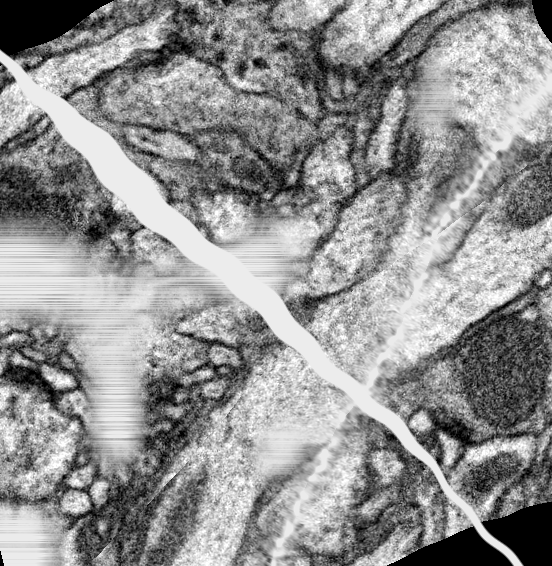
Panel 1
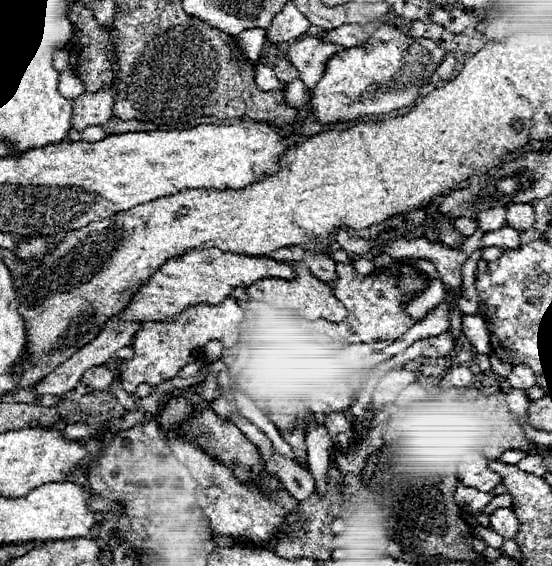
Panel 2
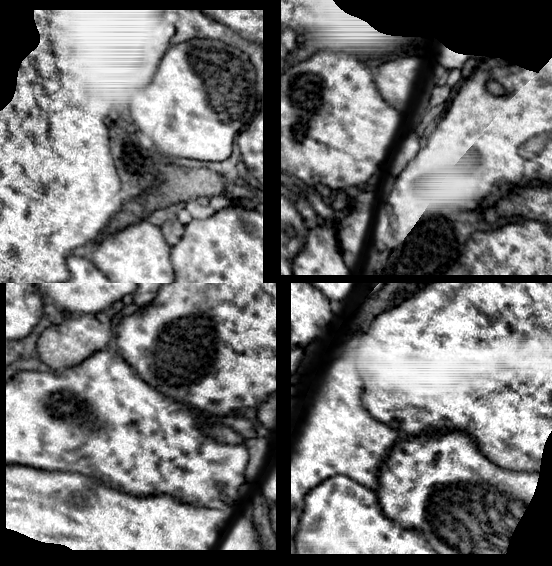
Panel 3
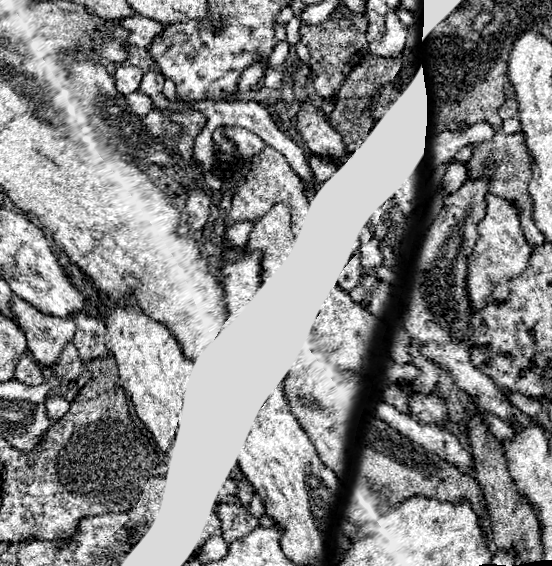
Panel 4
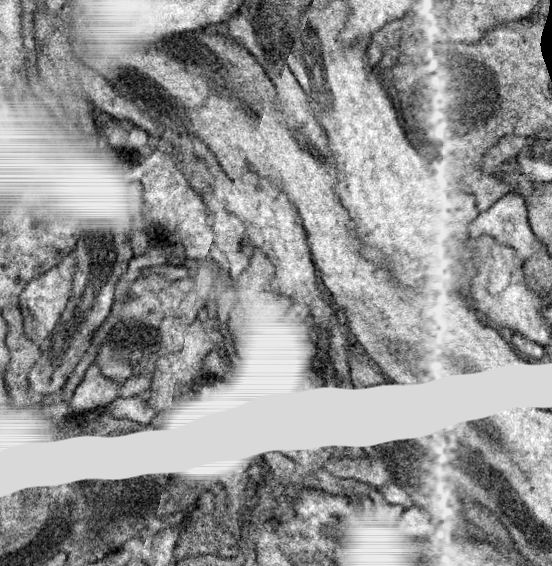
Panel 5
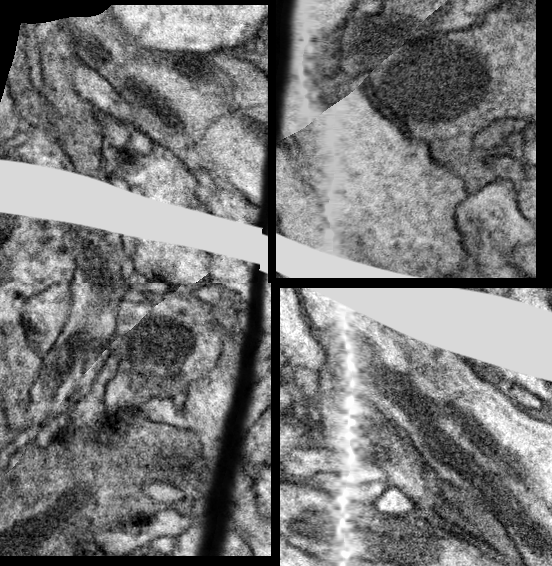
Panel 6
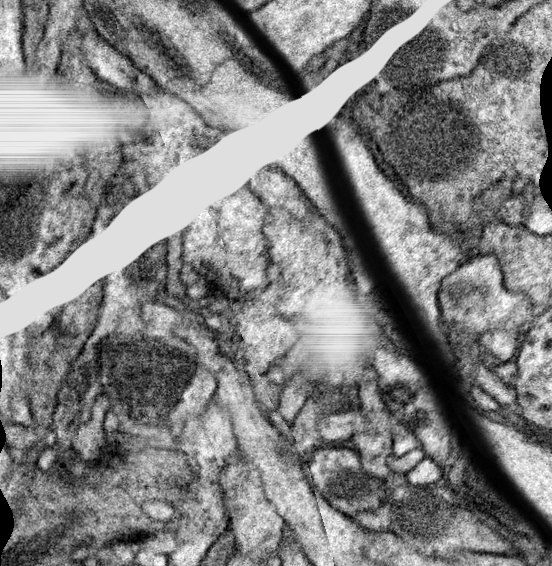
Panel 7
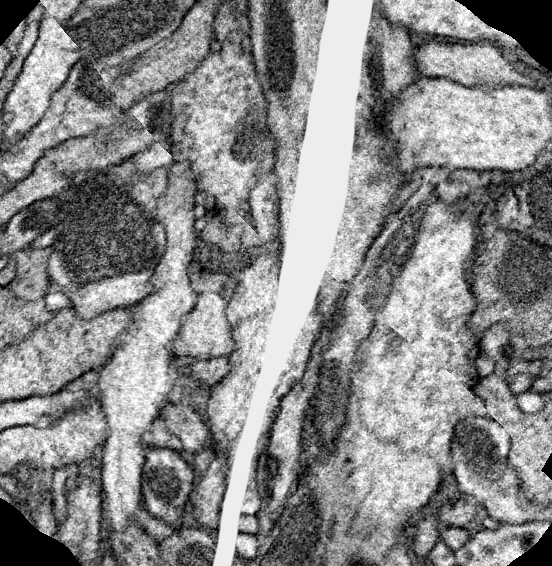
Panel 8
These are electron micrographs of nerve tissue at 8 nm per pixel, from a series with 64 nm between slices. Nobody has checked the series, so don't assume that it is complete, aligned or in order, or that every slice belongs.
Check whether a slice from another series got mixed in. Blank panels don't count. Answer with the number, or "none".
3

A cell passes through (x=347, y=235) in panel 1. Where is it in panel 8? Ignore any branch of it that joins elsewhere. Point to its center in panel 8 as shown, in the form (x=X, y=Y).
(x=260, y=318)

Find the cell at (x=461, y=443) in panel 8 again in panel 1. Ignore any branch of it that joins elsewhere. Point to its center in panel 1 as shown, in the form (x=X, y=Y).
(x=388, y=464)

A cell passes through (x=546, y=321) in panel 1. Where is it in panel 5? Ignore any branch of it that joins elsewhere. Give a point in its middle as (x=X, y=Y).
(x=391, y=37)

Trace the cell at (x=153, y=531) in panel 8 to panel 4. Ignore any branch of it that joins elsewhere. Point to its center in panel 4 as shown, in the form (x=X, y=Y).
(x=141, y=31)

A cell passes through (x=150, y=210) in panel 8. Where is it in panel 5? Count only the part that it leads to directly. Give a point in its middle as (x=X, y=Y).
(x=156, y=319)

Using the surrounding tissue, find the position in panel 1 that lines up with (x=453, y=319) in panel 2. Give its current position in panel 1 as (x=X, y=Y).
(x=81, y=376)

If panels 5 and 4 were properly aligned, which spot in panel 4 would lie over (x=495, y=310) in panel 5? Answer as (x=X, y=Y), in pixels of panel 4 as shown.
(x=20, y=228)

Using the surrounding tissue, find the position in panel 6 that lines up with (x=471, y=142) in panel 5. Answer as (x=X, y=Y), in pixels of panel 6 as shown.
(x=461, y=127)

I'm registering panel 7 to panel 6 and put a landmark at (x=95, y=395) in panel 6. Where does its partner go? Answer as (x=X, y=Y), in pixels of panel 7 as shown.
(x=95, y=421)

